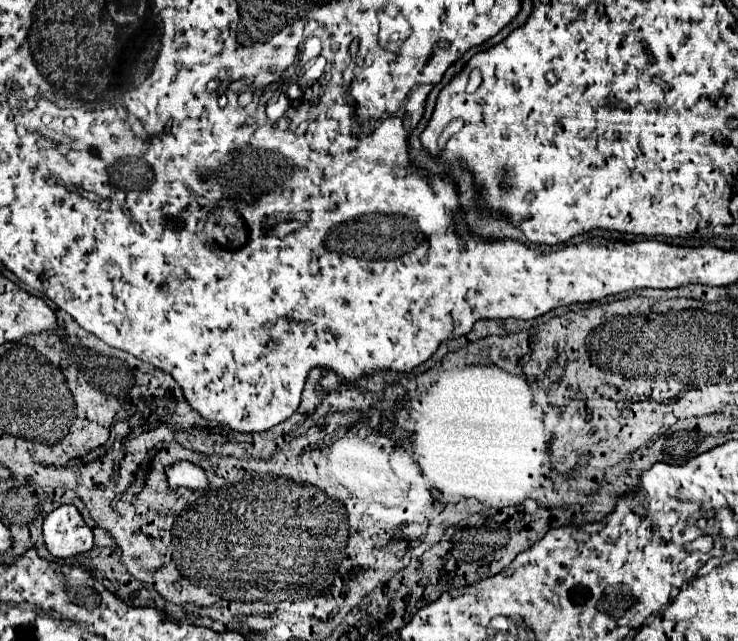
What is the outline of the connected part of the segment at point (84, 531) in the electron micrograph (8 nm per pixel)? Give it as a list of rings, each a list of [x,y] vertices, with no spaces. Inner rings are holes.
[[[62,505],[44,521],[44,543],[54,557],[76,557],[92,549],[92,529],[74,505]]]

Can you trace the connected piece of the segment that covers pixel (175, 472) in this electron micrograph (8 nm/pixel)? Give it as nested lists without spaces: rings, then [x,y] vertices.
[[[176,461],[166,467],[168,487],[170,489],[206,489],[210,485],[210,479],[206,477],[206,471],[200,465],[194,465],[190,461]]]

